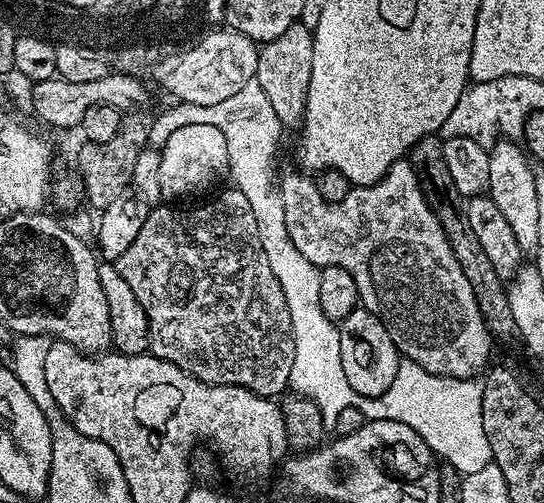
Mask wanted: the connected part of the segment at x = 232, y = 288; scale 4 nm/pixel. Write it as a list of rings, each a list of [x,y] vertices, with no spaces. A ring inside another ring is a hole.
[[[228,189],[204,207],[152,206],[133,245],[121,253],[114,265],[125,277],[129,289],[141,301],[151,326],[150,354],[188,371],[203,383],[216,387],[244,387],[255,395],[279,397],[288,390],[293,364],[291,334],[275,328],[275,315],[263,296],[259,283],[274,284],[276,279],[258,240],[257,222],[248,198],[239,190]]]

